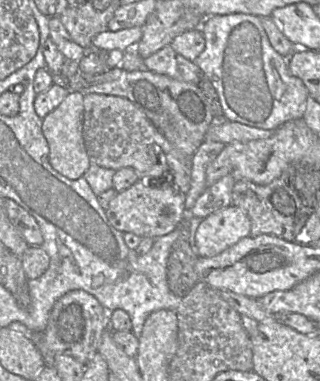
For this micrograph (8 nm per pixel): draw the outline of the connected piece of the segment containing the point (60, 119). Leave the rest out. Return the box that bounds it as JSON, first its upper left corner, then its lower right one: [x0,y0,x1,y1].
[42,91,91,179]

